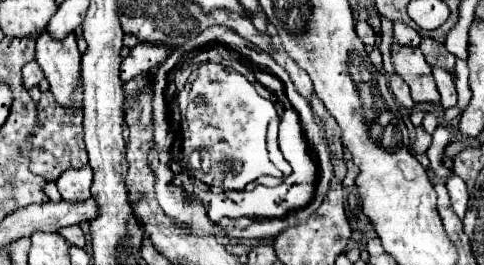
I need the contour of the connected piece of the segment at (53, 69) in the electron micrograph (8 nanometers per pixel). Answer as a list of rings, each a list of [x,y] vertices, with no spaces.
[[[41,33],[37,39],[37,63],[49,81],[55,101],[63,107],[73,105],[73,93],[81,81],[81,53],[75,35],[71,33],[63,41],[55,41],[49,33]]]

